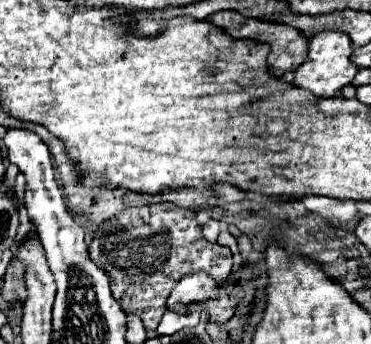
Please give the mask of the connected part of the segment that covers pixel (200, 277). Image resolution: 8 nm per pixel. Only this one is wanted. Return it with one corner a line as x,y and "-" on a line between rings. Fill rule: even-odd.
193,273
183,277
175,289
171,291
167,299
167,307
175,313
185,313
185,305
191,301
205,301
209,297
215,297
223,289
223,285
215,283
207,273

